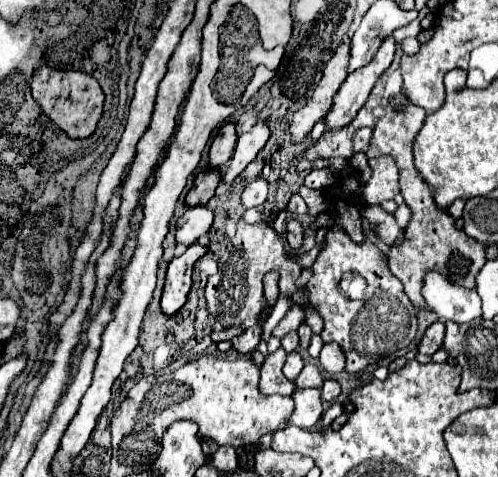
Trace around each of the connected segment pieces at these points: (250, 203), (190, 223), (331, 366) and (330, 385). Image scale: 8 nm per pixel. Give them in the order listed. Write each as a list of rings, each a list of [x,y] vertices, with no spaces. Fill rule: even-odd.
[[[254,179],[252,183],[248,183],[246,189],[242,191],[244,209],[262,205],[266,201],[266,193],[268,193],[268,183],[264,179]]]
[[[202,205],[188,207],[176,223],[176,245],[184,245],[184,247],[194,245],[200,235],[208,233],[212,219],[214,215],[206,207]]]
[[[326,343],[320,353],[320,367],[328,373],[340,373],[344,369],[344,351],[338,343]]]
[[[328,379],[328,381],[324,383],[324,387],[322,387],[322,399],[324,399],[326,403],[334,403],[334,401],[338,399],[338,395],[340,395],[340,385],[338,385],[338,381]]]

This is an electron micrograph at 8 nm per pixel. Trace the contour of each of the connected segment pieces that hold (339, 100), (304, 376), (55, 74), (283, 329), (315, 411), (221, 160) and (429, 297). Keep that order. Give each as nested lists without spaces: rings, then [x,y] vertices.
[[[386,37],[380,45],[380,49],[374,53],[372,61],[356,71],[352,71],[346,81],[342,83],[340,91],[334,97],[334,105],[326,115],[328,129],[344,127],[352,121],[352,117],[358,113],[358,109],[364,105],[366,97],[370,95],[374,83],[380,79],[380,75],[390,67],[396,51],[394,37]]]
[[[306,363],[296,379],[296,387],[322,387],[322,383],[324,383],[322,371],[312,363]]]
[[[38,67],[34,69],[32,75],[32,97],[40,103],[42,111],[70,137],[88,137],[94,133],[96,123],[102,115],[102,103],[104,103],[104,93],[98,85],[98,81],[86,73],[82,77],[74,77],[76,73],[52,69],[52,67]]]
[[[294,305],[294,307],[284,315],[284,319],[274,327],[272,335],[276,335],[276,337],[284,337],[286,333],[296,331],[296,329],[300,327],[302,321],[304,321],[304,311],[302,311],[302,307]]]
[[[296,389],[292,399],[296,405],[294,405],[294,411],[292,411],[290,419],[286,421],[286,425],[296,425],[302,429],[310,429],[312,425],[316,425],[324,411],[324,403],[320,399],[320,389]]]
[[[228,123],[224,127],[220,127],[212,147],[210,147],[210,169],[220,169],[224,167],[230,159],[232,159],[232,151],[236,145],[236,131],[234,125]]]
[[[430,269],[424,275],[422,297],[428,311],[436,313],[440,321],[468,323],[482,317],[476,289],[466,289],[436,269]]]

